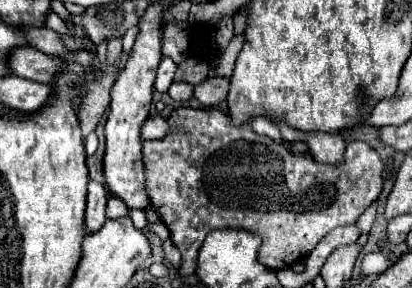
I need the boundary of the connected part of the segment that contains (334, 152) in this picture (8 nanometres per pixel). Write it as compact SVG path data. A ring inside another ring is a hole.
M278 125L282 135L288 141L300 139L306 141L310 147L310 153L316 157L320 163L328 165L338 165L340 157L344 157L344 143L340 135L330 135L330 133L298 133L296 129L290 129L286 125Z

